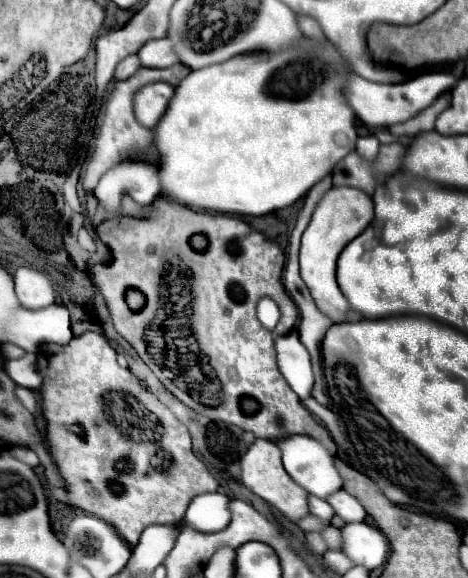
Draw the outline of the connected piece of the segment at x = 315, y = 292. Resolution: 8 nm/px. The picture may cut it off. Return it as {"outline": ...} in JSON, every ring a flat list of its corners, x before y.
{"outline":[[331,188,317,204,311,222,303,232,301,252,299,252,301,278,309,286,309,292,317,302,319,310,327,314,335,324,343,322,345,312,349,310,349,302,341,294,335,280,337,256,355,236,359,236,369,226,371,220,373,220,373,200,365,192,357,188]]}

